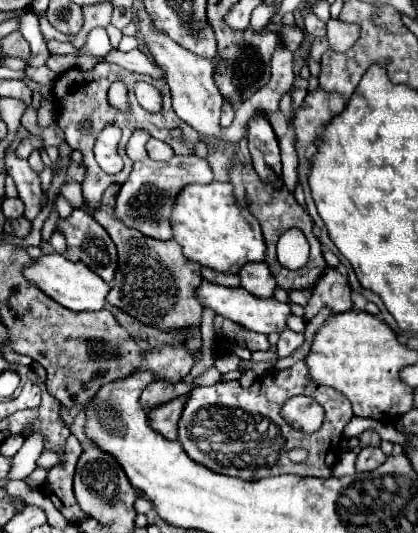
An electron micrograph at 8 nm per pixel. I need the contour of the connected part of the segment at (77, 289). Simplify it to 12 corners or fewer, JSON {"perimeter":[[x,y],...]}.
{"perimeter":[[48,254],[24,270],[72,312],[102,310],[110,286],[82,262]]}

